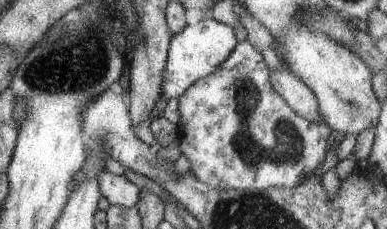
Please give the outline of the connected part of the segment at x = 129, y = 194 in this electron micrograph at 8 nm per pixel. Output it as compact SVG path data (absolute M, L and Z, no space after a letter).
M106 170L98 179L100 192L111 205L119 207L135 207L138 204L140 189L129 182L125 175L116 176Z

